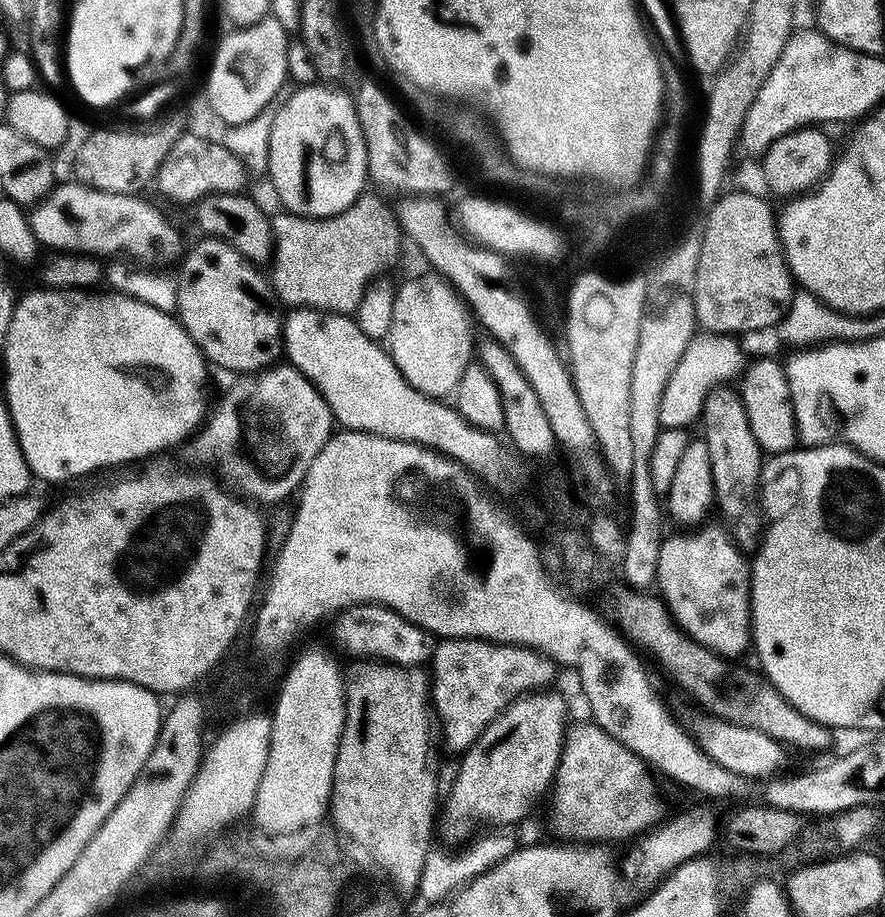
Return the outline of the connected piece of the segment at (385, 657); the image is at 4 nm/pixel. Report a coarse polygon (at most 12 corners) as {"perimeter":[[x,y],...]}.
{"perimeter":[[381,604],[335,617],[332,636],[368,662],[424,666],[434,640]]}

